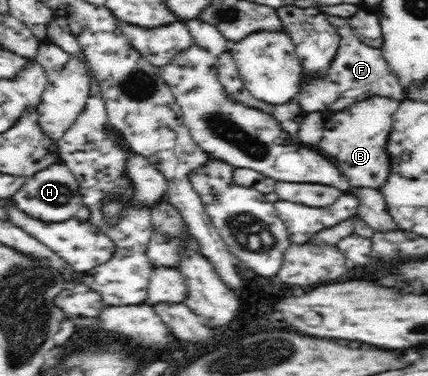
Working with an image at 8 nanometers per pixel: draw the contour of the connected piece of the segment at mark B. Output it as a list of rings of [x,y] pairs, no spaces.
[[[371,96],[369,99],[352,103],[343,111],[335,111],[325,123],[319,149],[349,178],[351,185],[377,190],[389,177],[391,166],[386,145],[389,132],[393,129],[392,115],[399,104],[397,99]]]

